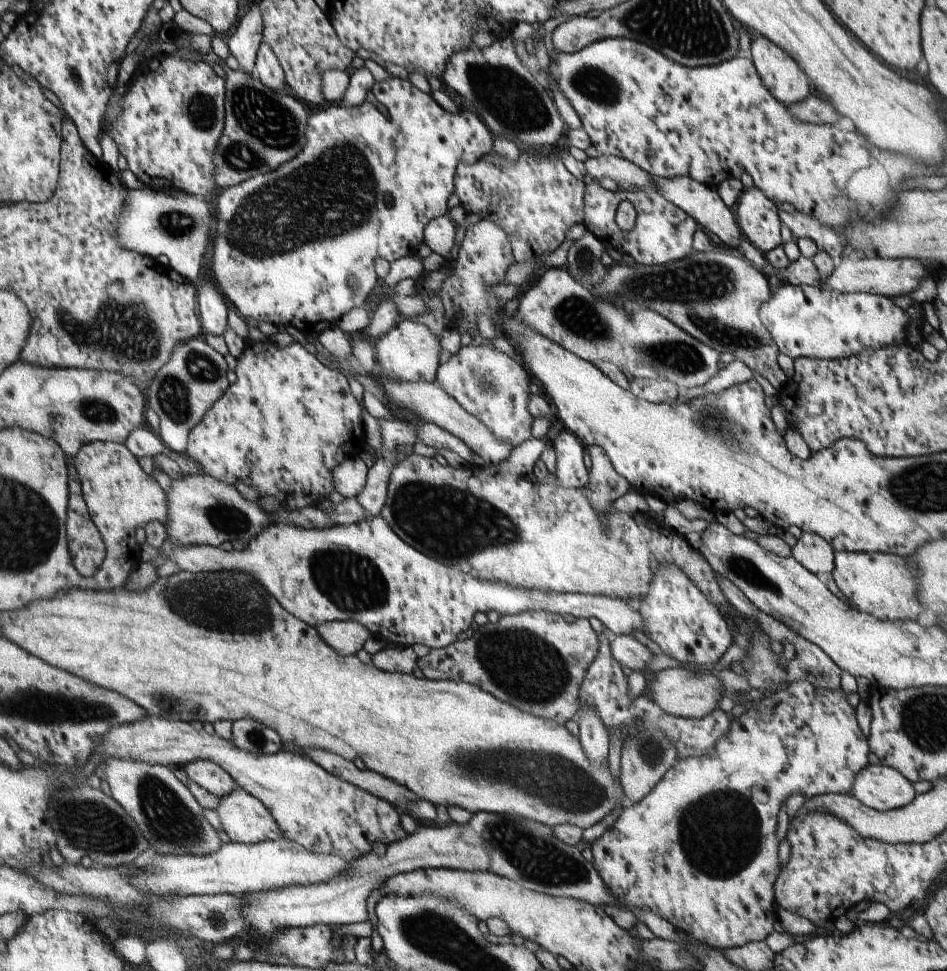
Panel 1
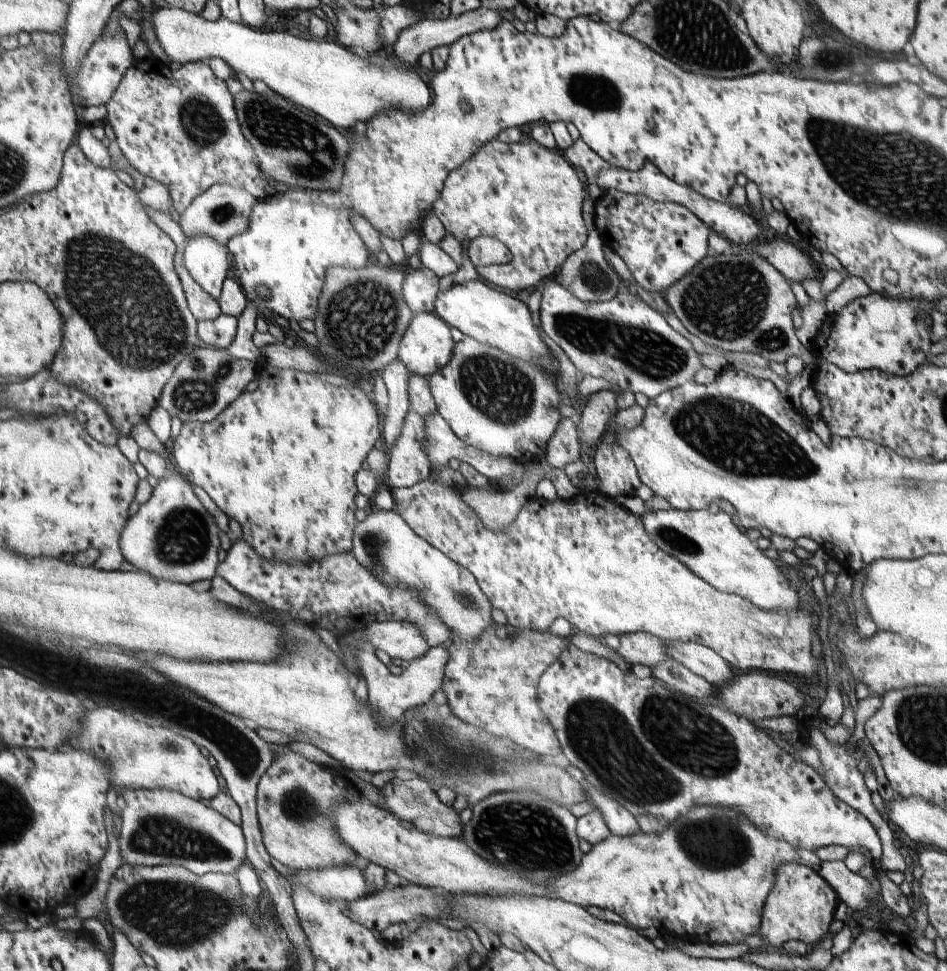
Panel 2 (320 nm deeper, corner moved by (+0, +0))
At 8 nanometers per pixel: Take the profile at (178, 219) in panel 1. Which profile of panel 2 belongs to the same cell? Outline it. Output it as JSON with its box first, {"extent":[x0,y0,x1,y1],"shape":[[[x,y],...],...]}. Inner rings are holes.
{"extent":[179,185,258,245],"shape":[[[214,185],[190,203],[190,206],[180,215],[179,226],[187,239],[196,235],[208,235],[226,245],[233,236],[249,227],[249,218],[257,202],[258,198],[247,190],[230,185]]]}

